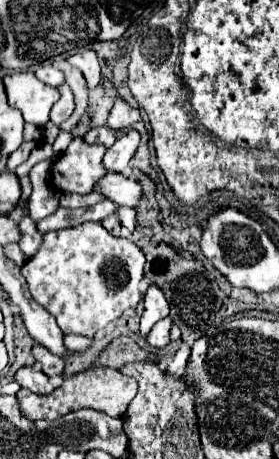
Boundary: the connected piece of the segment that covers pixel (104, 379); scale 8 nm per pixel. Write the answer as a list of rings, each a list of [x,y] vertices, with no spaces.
[[[104,365],[104,367],[92,367],[84,373],[78,373],[78,375],[64,379],[62,387],[58,387],[50,395],[36,395],[28,389],[20,389],[16,393],[16,399],[18,399],[22,415],[28,417],[30,421],[38,421],[38,419],[54,421],[54,419],[64,417],[70,411],[78,411],[78,409],[86,409],[86,407],[102,411],[110,417],[122,417],[126,413],[128,405],[132,403],[132,399],[136,397],[136,391],[138,391],[138,385],[132,377],[126,377],[120,371]]]

